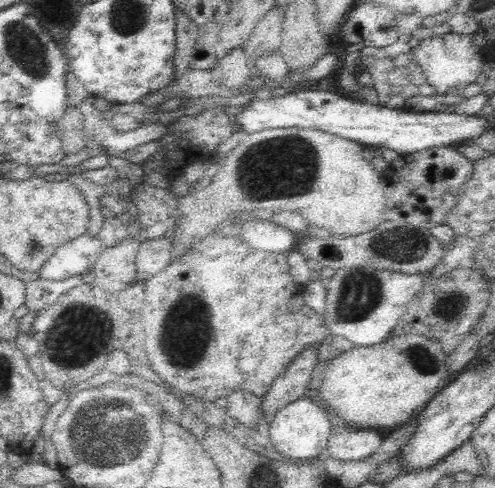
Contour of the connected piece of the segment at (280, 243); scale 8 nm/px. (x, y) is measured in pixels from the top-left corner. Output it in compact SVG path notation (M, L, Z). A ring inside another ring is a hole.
M252 220L243 224L241 234L257 250L265 252L288 252L296 247L296 234L285 227L262 220Z

